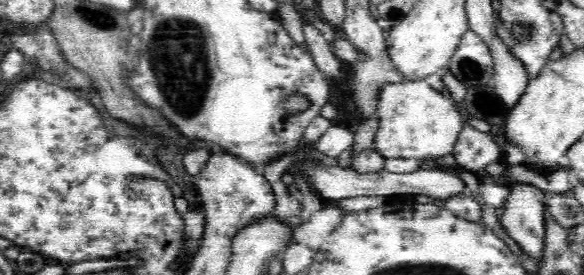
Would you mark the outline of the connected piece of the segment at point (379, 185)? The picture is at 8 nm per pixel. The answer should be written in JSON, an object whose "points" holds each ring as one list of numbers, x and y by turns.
{"points":[[313,165,307,169,307,179,313,183,313,187,327,199,347,199,359,196,394,196,412,195,428,196,430,199,447,199,463,191,463,181,451,171,441,171,441,169,419,169,413,173,391,173,381,168,376,172,359,173,353,168,325,167,325,165]]}

